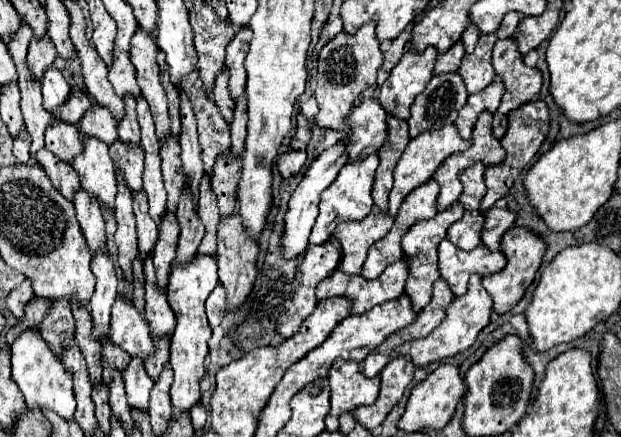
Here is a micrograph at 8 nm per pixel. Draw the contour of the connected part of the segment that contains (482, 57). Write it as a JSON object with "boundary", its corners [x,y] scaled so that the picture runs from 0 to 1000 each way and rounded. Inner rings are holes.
{"boundary":[[[779,78],[773,82],[767,114],[760,124],[750,124],[741,146],[741,174],[747,178],[754,211],[773,211],[786,192],[795,188],[799,165],[792,160],[792,105],[799,101],[799,78]]]}

